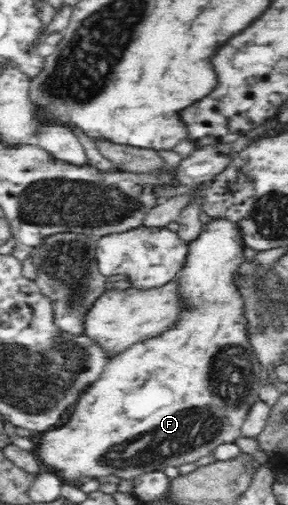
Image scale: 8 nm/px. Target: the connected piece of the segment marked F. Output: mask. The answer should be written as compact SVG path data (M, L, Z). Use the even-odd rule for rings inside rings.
M211 219L207 224L203 224L203 230L199 236L189 243L189 255L187 255L185 267L177 273L176 279L179 280L179 292L181 292L183 300L188 303L188 311L181 313L179 325L169 329L167 333L161 333L157 337L151 337L147 341L132 345L110 359L105 371L101 373L101 377L90 384L79 396L75 409L73 409L73 415L71 415L68 423L61 427L57 425L49 428L43 431L43 435L39 437L39 443L37 443L33 454L43 465L44 470L55 473L64 483L77 486L85 483L90 478L99 479L99 477L111 477L111 475L131 482L135 477L145 473L163 472L163 469L167 469L167 467L179 467L179 465L185 465L185 463L196 462L200 457L212 454L219 445L233 443L235 439L239 439L239 436L242 435L243 423L245 423L247 413L251 411L251 406L262 401L259 398L259 389L262 387L261 380L264 377L264 373L259 366L260 363L255 361L256 357L251 353L251 345L247 345L248 337L246 334L246 319L243 317L243 301L240 299L236 287L232 285L232 275L237 273L239 265L244 261L243 247L240 229L236 229L234 223L222 219L221 221L212 221Z

